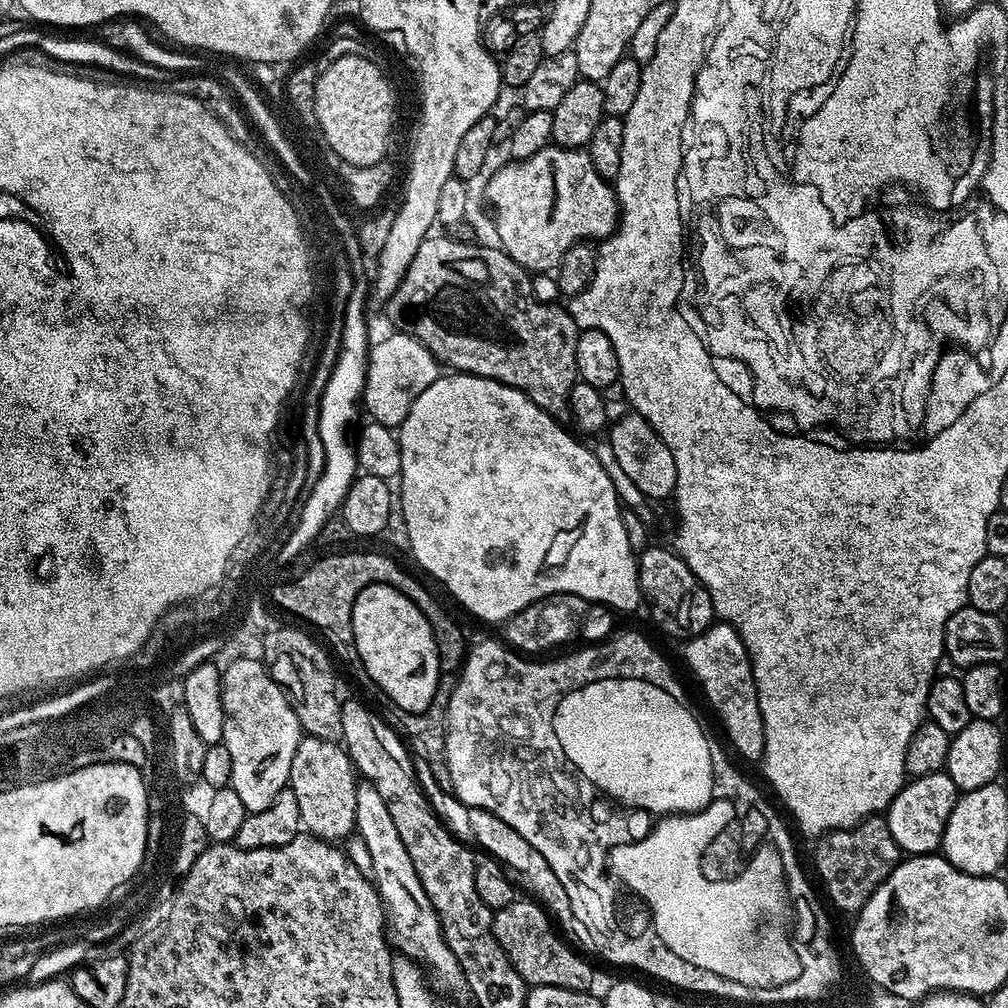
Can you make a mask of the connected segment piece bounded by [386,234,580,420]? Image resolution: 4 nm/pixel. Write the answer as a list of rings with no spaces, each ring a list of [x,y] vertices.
[[[429,235],[422,246],[418,246],[404,281],[386,301],[391,327],[422,342],[445,369],[502,382],[526,394],[556,419],[565,419],[570,413],[572,388],[579,379],[577,346],[580,333],[567,307],[538,302],[534,298],[531,275],[511,260],[503,248],[486,248],[475,242],[463,244],[460,240],[436,235]]]

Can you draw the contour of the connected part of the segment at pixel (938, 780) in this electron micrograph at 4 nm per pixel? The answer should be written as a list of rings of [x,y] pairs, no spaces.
[[[947,771],[935,772],[909,779],[900,793],[890,802],[886,819],[894,842],[898,842],[901,853],[908,856],[927,856],[941,851],[946,822],[954,810],[958,789]]]

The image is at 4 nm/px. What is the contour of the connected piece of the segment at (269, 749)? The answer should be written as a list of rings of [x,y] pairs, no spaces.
[[[253,657],[227,661],[222,668],[222,706],[224,707],[224,739],[230,750],[232,767],[231,788],[242,798],[242,806],[250,812],[261,812],[274,798],[288,787],[290,762],[302,729],[292,709],[288,693],[275,684],[272,673]]]

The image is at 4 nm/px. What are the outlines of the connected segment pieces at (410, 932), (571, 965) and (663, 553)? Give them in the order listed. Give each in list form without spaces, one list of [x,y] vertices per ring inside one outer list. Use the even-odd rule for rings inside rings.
[[[363,778],[357,781],[355,788],[355,824],[358,838],[366,842],[366,848],[370,851],[371,875],[380,899],[385,904],[386,922],[395,949],[425,969],[432,970],[436,980],[432,986],[437,993],[464,994],[468,989],[465,974],[457,964],[457,956],[445,942],[440,919],[429,896],[422,889],[421,880],[399,837],[389,806],[373,784]]]
[[[518,898],[492,914],[492,933],[506,958],[530,986],[558,986],[575,992],[589,991],[592,968],[559,936],[547,911],[535,899]],[[553,928],[553,929],[552,929]],[[556,932],[557,933],[556,933]]]
[[[650,546],[639,553],[640,591],[643,603],[652,611],[652,620],[668,636],[679,642],[687,642],[702,634],[714,623],[712,599],[710,594],[698,582],[698,578],[686,566],[679,552],[668,548]]]

